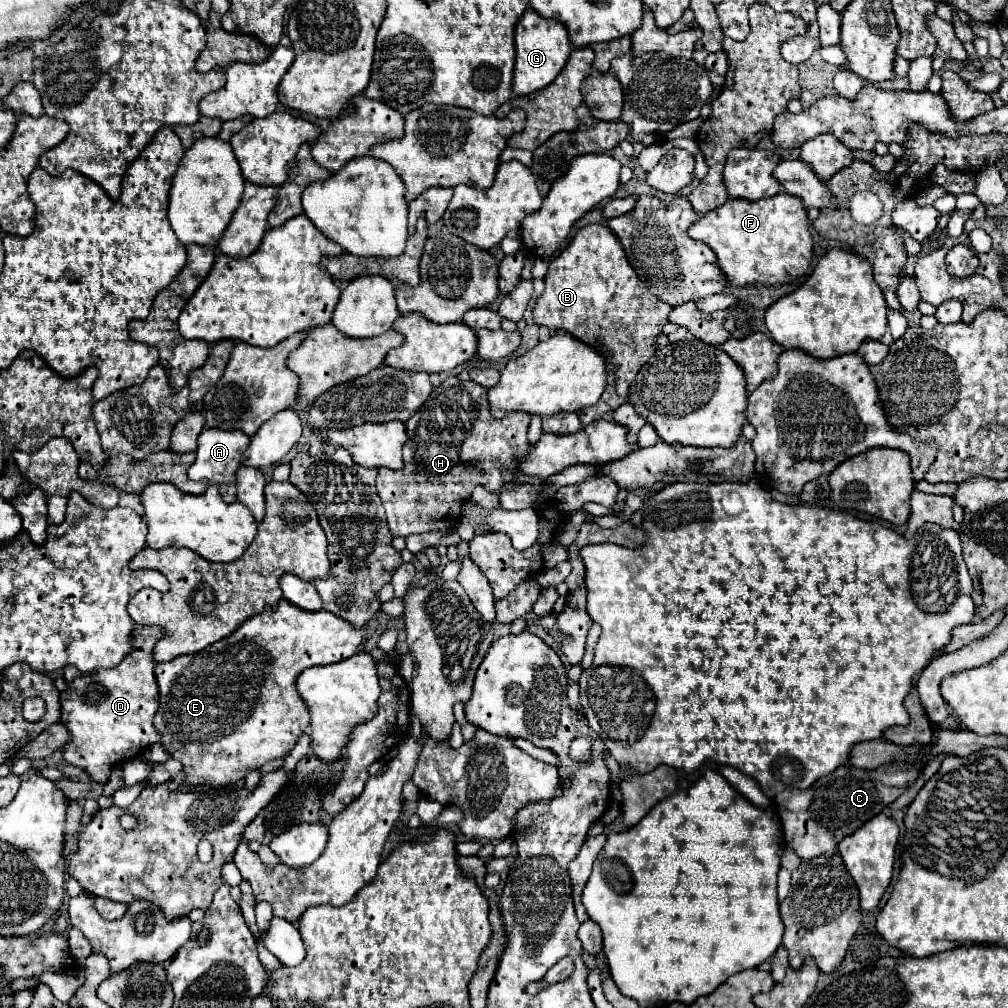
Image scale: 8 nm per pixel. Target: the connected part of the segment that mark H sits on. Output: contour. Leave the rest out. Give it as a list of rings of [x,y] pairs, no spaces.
[[[448,377],[442,385],[434,387],[434,391],[430,393],[428,401],[406,421],[406,429],[408,429],[408,441],[404,445],[404,469],[402,471],[392,471],[392,469],[380,469],[378,471],[378,481],[376,481],[376,487],[378,487],[378,493],[382,497],[382,503],[384,503],[384,509],[386,509],[386,517],[388,517],[388,527],[392,529],[392,535],[398,537],[408,537],[412,533],[426,533],[426,531],[432,531],[432,529],[452,529],[456,523],[458,523],[458,517],[460,517],[460,511],[458,511],[458,505],[468,499],[472,495],[472,487],[476,485],[484,485],[488,487],[490,491],[500,491],[500,487],[504,483],[512,483],[516,481],[514,479],[514,473],[516,473],[516,457],[518,455],[526,455],[528,451],[528,425],[530,425],[530,415],[528,413],[522,413],[522,411],[514,411],[514,413],[506,413],[502,419],[496,419],[490,411],[490,403],[488,403],[488,389],[484,385],[478,385],[476,381],[462,381],[458,377]]]

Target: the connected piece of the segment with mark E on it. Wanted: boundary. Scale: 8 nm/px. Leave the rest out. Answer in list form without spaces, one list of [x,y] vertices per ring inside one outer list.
[[[280,599],[276,607],[250,617],[232,635],[216,641],[204,651],[158,663],[156,681],[160,685],[160,709],[154,717],[154,725],[162,735],[162,745],[184,765],[188,773],[186,783],[232,785],[268,761],[286,757],[310,725],[308,705],[298,697],[296,689],[298,675],[308,667],[338,663],[352,657],[360,651],[366,635],[366,625],[354,627],[346,619],[326,613],[324,609],[304,611]]]

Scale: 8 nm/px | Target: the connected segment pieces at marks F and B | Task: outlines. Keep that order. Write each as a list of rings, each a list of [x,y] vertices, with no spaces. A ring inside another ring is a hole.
[[[778,193],[770,199],[760,201],[746,201],[746,199],[728,199],[724,205],[700,215],[700,219],[688,229],[690,237],[706,243],[714,253],[718,267],[724,273],[724,281],[728,287],[744,287],[754,283],[768,283],[778,285],[786,283],[794,277],[800,277],[806,273],[810,261],[812,261],[812,233],[810,233],[810,221],[806,215],[806,209],[798,197],[792,197],[788,193]]]
[[[608,225],[582,227],[576,233],[576,237],[572,239],[572,243],[558,257],[554,257],[550,261],[544,281],[546,281],[546,289],[540,295],[540,299],[536,301],[534,311],[532,311],[534,321],[538,325],[550,327],[550,331],[564,329],[564,331],[572,333],[574,337],[578,337],[580,341],[592,345],[596,351],[600,351],[606,357],[608,365],[614,367],[618,395],[628,397],[628,389],[630,389],[636,373],[648,361],[648,357],[652,357],[652,353],[654,353],[656,337],[662,333],[672,307],[668,307],[668,303],[664,303],[662,299],[652,295],[648,291],[648,287],[644,285],[644,281],[640,281],[640,277],[628,263],[618,237],[608,229]]]

